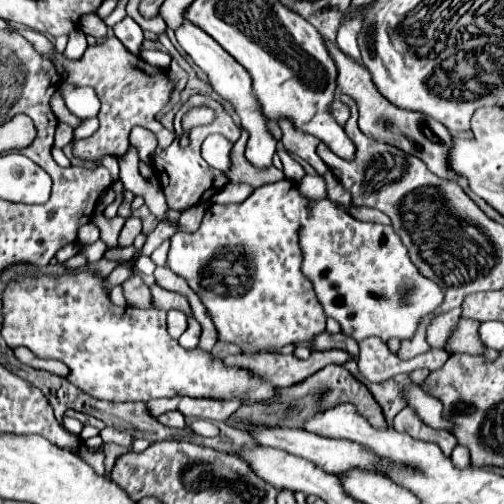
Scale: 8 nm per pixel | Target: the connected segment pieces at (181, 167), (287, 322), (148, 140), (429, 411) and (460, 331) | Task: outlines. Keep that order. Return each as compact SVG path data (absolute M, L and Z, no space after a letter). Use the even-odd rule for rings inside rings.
M194 95L192 99L188 99L188 103L184 103L184 105L180 107L180 111L178 111L176 117L174 117L174 133L176 133L176 137L180 135L180 121L182 121L184 113L186 113L188 109L198 107L198 105L206 105L206 107L210 107L210 109L214 109L216 119L214 119L212 123L208 123L208 125L192 127L192 129L188 131L190 145L188 145L186 149L182 149L182 147L178 145L178 141L174 141L168 149L164 149L164 151L160 151L160 153L156 155L156 171L160 173L158 179L160 179L160 183L162 183L162 191L164 191L164 197L166 197L166 203L168 203L170 209L186 211L188 207L196 205L198 201L210 199L216 191L220 191L220 189L226 185L226 177L222 177L220 171L214 171L214 169L200 157L200 145L202 145L202 141L204 141L210 133L220 133L220 135L224 135L224 137L230 139L230 141L236 141L236 139L240 137L240 127L234 123L234 119L230 117L230 113L224 111L224 107L222 107L218 101L214 101L214 99L210 99L210 97L204 97L204 95ZM164 171L166 171L166 179L164 179L164 175L162 175ZM214 173L216 173L218 177L214 177Z
M288 179L256 187L242 203L210 205L208 221L194 233L178 231L170 241L168 267L186 279L200 297L218 331L218 341L236 343L244 355L274 353L288 343L310 343L324 331L326 317L312 291L310 281L300 271L302 253L298 247L298 229L302 207L308 203ZM224 247L242 247L250 259L252 287L242 297L218 297L202 287L202 269Z
M134 127L130 131L130 145L136 147L138 157L142 163L154 163L154 151L156 151L156 137L142 127Z
M412 385L406 391L406 403L420 415L420 419L434 427L434 429L446 429L450 431L450 423L442 419L442 403L428 393L424 393L418 385Z
M460 319L458 329L454 331L454 335L450 337L450 341L446 343L446 351L448 353L470 353L470 355L482 355L482 349L486 349L486 345L480 339L478 333L480 323L472 321L472 319Z

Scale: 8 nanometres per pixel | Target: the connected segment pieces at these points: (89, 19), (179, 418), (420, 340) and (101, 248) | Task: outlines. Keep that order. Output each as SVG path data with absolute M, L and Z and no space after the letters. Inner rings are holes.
M88 13L86 17L82 17L80 29L82 29L86 35L92 35L92 37L96 37L96 39L102 39L102 37L106 35L106 25L104 25L104 21L102 21L98 15L94 15L94 13Z
M170 411L170 413L162 413L162 417L158 417L158 421L162 425L168 427L184 427L184 415L178 411Z
M426 319L424 323L420 325L420 329L416 331L416 335L408 341L402 341L400 345L400 351L398 351L398 357L402 359L412 359L416 355L422 355L422 353L428 353L432 347L426 343Z
M96 241L96 243L92 243L92 245L84 245L80 253L86 257L88 263L94 263L94 261L102 259L102 253L104 253L104 251L106 251L106 245L104 245L102 241Z

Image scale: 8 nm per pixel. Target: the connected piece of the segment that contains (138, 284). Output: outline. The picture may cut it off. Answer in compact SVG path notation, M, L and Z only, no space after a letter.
M132 273L124 283L122 283L124 297L130 307L140 307L140 309L150 309L150 289L144 285L138 273Z

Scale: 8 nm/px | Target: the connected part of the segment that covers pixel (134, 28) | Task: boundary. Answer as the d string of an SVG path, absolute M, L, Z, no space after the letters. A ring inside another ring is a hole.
M124 17L124 19L122 19L120 23L116 23L112 29L114 29L114 35L126 45L126 49L128 49L130 53L138 55L140 45L142 45L142 39L144 39L144 33L142 33L142 29L136 25L136 21L130 19L130 17Z

